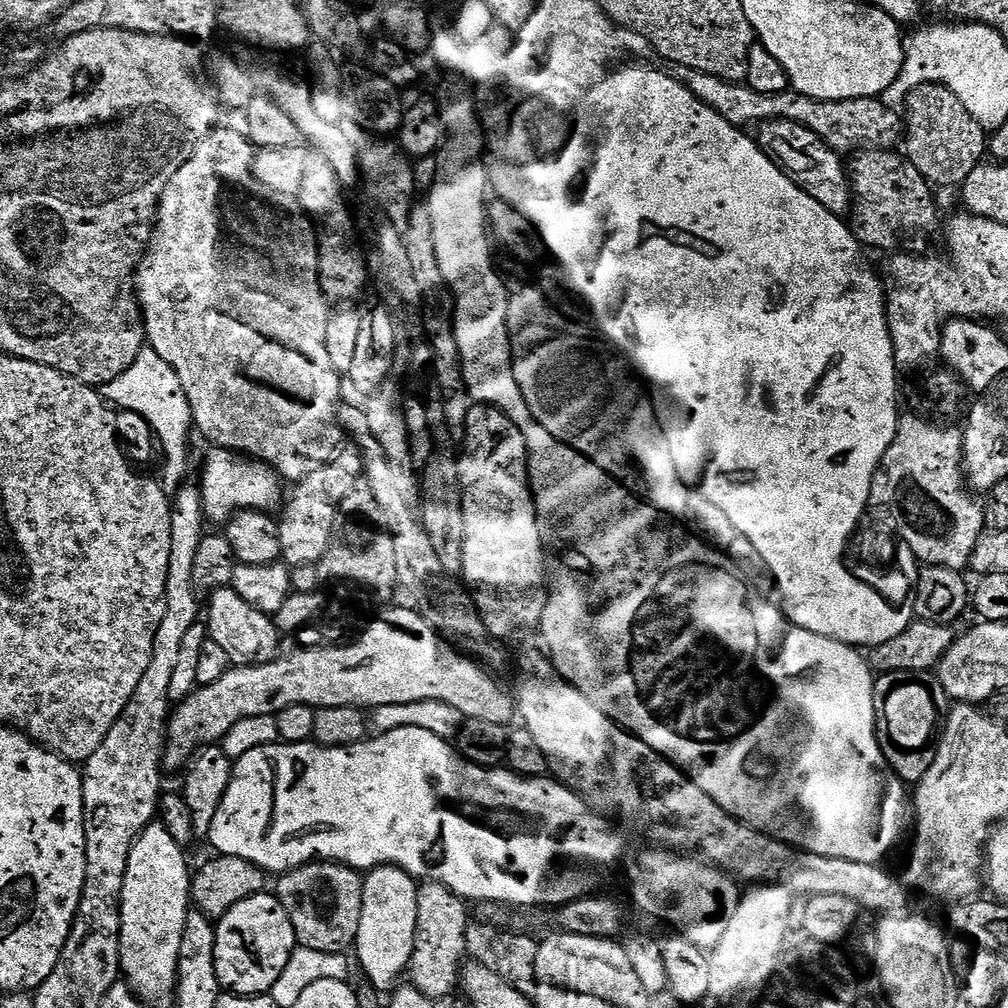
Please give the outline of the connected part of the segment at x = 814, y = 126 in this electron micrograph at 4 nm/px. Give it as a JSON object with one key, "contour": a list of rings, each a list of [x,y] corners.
{"contour":[[[677,67],[674,75],[710,110],[714,110],[731,124],[759,126],[768,120],[789,120],[808,127],[839,154],[855,154],[869,148],[892,150],[902,140],[902,116],[897,109],[889,108],[883,99],[867,96],[857,100],[815,100],[795,90],[762,94],[749,88],[747,83],[723,80],[702,70]]]}

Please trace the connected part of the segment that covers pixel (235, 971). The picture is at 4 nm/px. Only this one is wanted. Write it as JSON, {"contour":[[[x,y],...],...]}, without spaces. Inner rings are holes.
{"contour":[[[268,890],[255,892],[238,906],[230,906],[214,927],[214,970],[221,989],[237,996],[271,993],[278,974],[286,970],[286,962],[290,962],[290,954],[298,946],[296,931],[279,898]]]}

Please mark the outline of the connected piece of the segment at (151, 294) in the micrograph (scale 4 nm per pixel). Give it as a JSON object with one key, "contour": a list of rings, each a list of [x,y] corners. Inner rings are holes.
{"contour":[[[217,126],[203,136],[190,149],[190,155],[185,159],[170,182],[160,195],[160,206],[156,209],[156,223],[152,239],[140,258],[134,273],[134,295],[142,313],[142,323],[147,343],[152,351],[158,353],[171,368],[176,370],[182,384],[185,398],[192,411],[192,422],[195,431],[201,432],[209,441],[209,445],[217,448],[229,448],[231,452],[239,452],[251,459],[269,464],[285,481],[299,482],[305,480],[314,470],[324,464],[329,464],[333,456],[341,451],[340,435],[342,429],[336,418],[336,409],[341,403],[340,382],[342,376],[335,372],[326,351],[326,326],[330,317],[330,301],[324,295],[319,284],[319,254],[317,252],[317,233],[313,223],[300,210],[288,213],[279,208],[277,201],[263,200],[260,196],[252,196],[241,204],[227,204],[227,200],[240,200],[244,196],[244,188],[240,184],[252,180],[252,143],[243,131]]]}

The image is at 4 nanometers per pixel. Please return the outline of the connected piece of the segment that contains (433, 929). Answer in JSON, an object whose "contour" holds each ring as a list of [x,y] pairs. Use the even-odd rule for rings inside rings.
{"contour":[[[424,882],[416,889],[418,926],[414,934],[414,954],[410,965],[411,987],[428,996],[433,1002],[444,1000],[452,991],[457,991],[462,965],[465,963],[464,951],[468,948],[468,916],[470,920],[470,908],[465,901],[454,895],[451,890],[441,884]]]}

